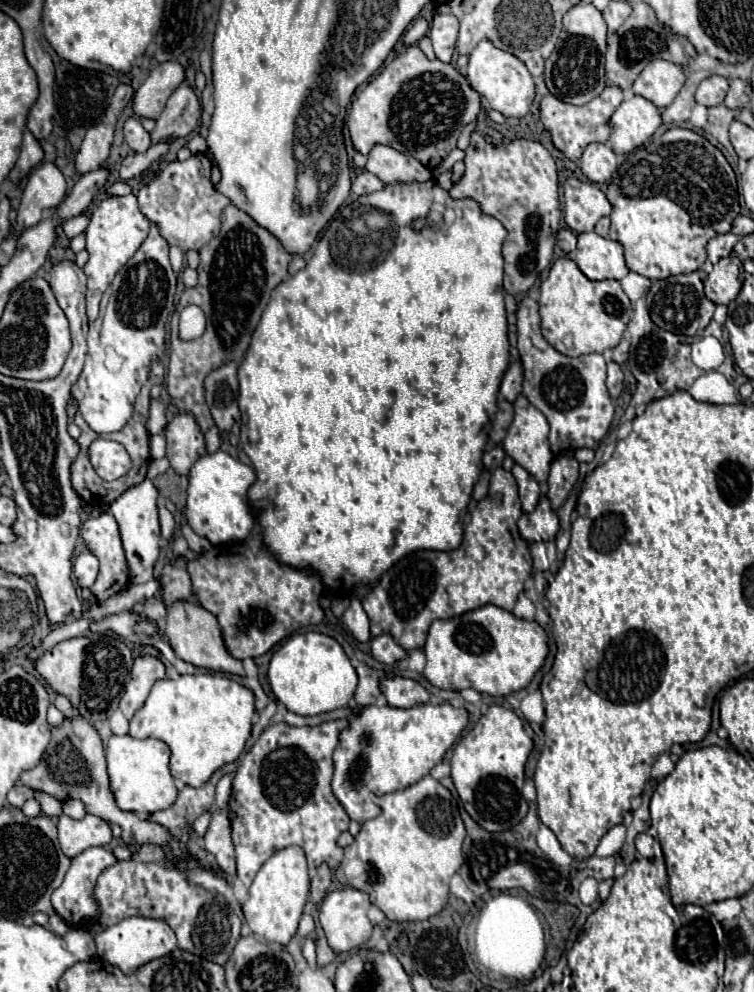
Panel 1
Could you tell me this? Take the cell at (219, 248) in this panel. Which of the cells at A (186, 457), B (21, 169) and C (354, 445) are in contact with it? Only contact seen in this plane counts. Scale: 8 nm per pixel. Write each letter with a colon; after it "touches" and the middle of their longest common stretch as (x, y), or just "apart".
A: touches (195, 417)
B: apart
C: touches (260, 317)

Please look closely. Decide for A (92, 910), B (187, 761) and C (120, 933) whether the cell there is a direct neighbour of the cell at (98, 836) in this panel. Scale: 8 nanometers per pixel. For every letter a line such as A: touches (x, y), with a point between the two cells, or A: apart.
A: touches (88, 848)
B: apart
C: apart

